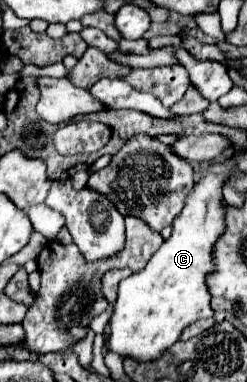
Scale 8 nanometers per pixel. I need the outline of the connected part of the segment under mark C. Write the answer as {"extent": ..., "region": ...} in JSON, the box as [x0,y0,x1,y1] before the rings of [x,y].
{"extent":[108,175,228,361],"region":[[[204,175],[186,197],[182,213],[172,223],[172,235],[152,255],[148,265],[132,273],[120,283],[114,313],[110,317],[108,349],[136,361],[154,361],[162,357],[182,335],[182,331],[198,321],[214,317],[210,293],[204,275],[212,271],[212,245],[224,231],[222,185],[228,175]]]}

